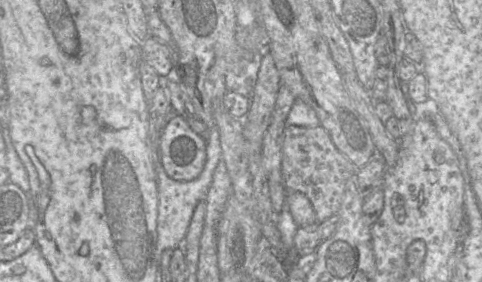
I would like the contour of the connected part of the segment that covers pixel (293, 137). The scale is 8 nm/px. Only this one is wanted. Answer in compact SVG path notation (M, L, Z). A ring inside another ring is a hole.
M292 125L285 129L281 171L286 190L304 194L313 206L316 222L321 223L339 211L346 183L351 178L356 179L357 168L336 149L330 135L322 126L310 128Z

